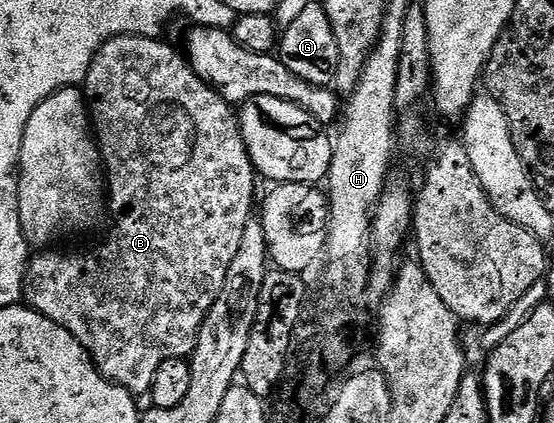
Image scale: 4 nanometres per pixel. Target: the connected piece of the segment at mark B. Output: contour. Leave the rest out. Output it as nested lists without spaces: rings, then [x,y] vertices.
[[[121,34],[108,40],[99,50],[87,73],[85,93],[89,99],[93,129],[97,135],[99,148],[103,152],[105,177],[109,187],[109,206],[112,211],[119,210],[119,219],[116,220],[111,235],[92,250],[47,250],[44,254],[36,253],[30,263],[29,281],[25,286],[26,301],[34,309],[70,330],[91,351],[106,377],[132,392],[150,391],[157,372],[161,364],[165,364],[165,360],[194,355],[203,322],[222,295],[230,264],[237,255],[246,225],[253,219],[251,209],[254,206],[256,209],[257,206],[257,198],[255,202],[257,171],[243,139],[243,127],[236,107],[228,102],[216,87],[201,77],[180,51],[179,54],[169,43],[158,42],[155,36],[141,34]]]

